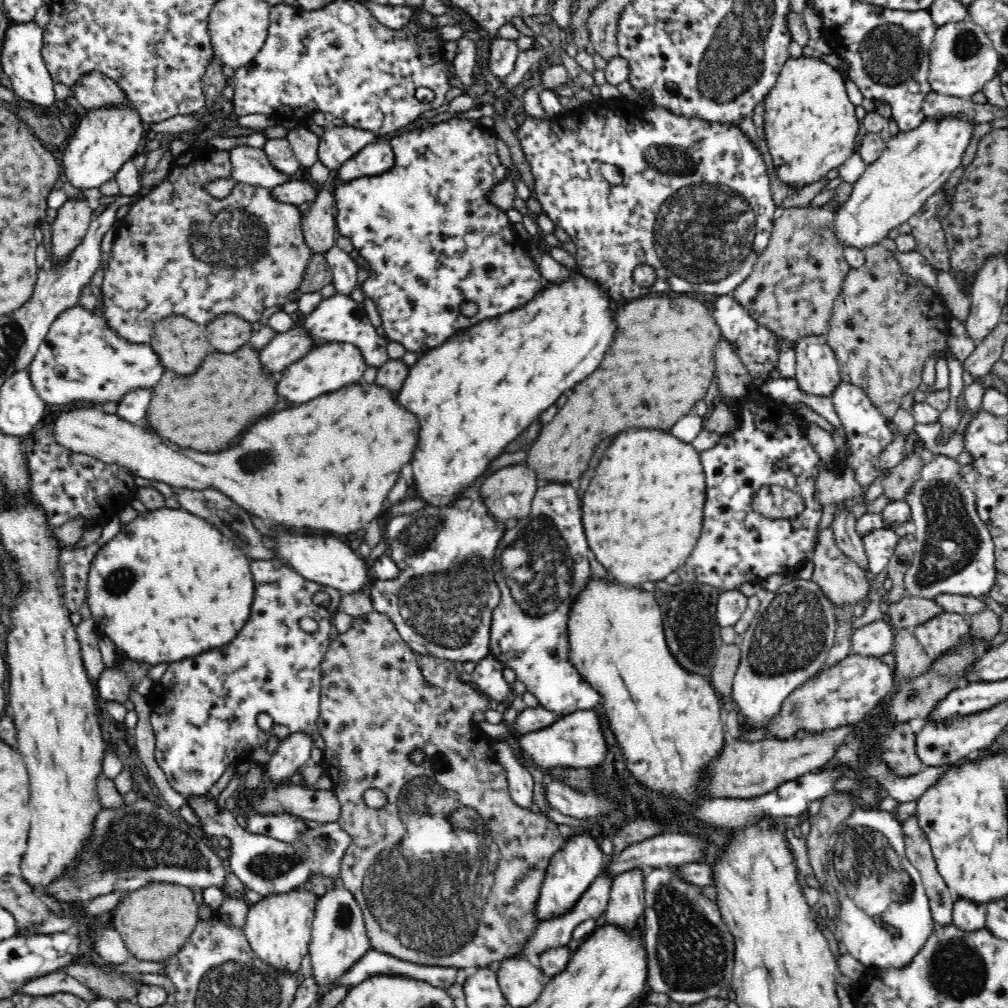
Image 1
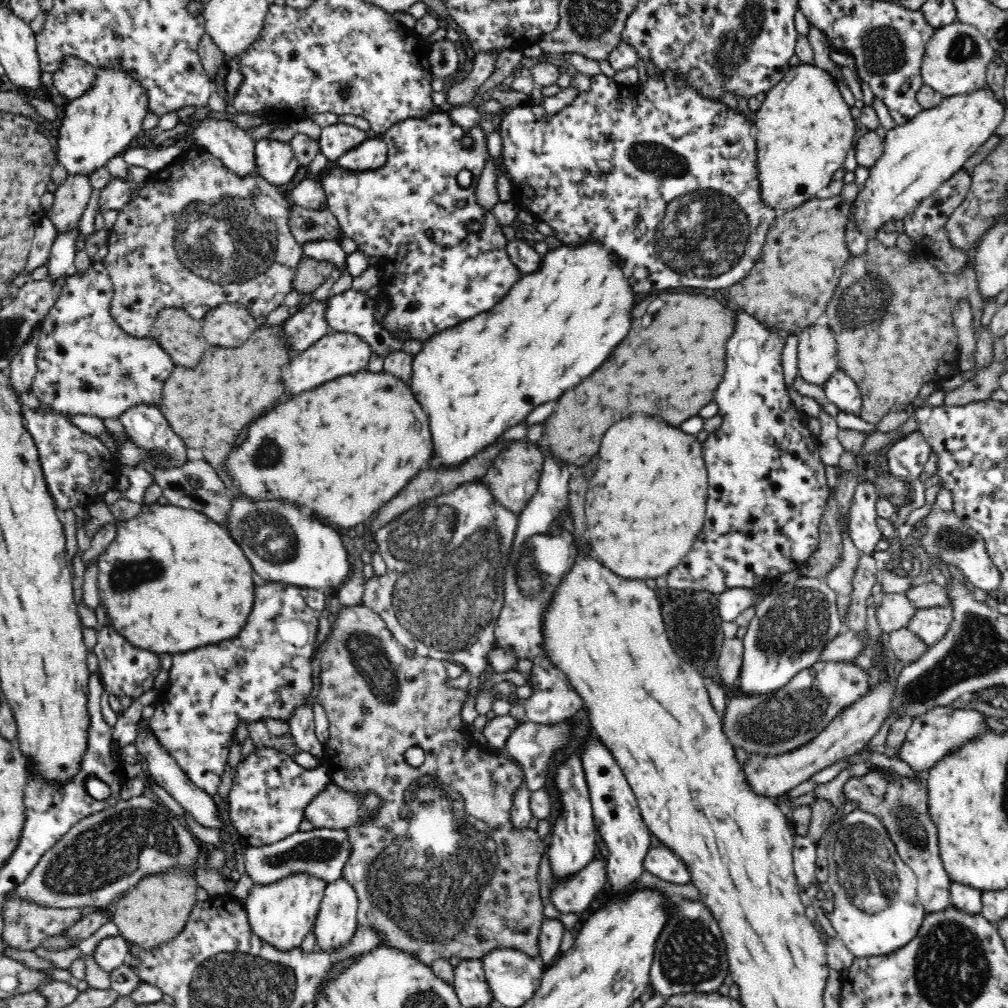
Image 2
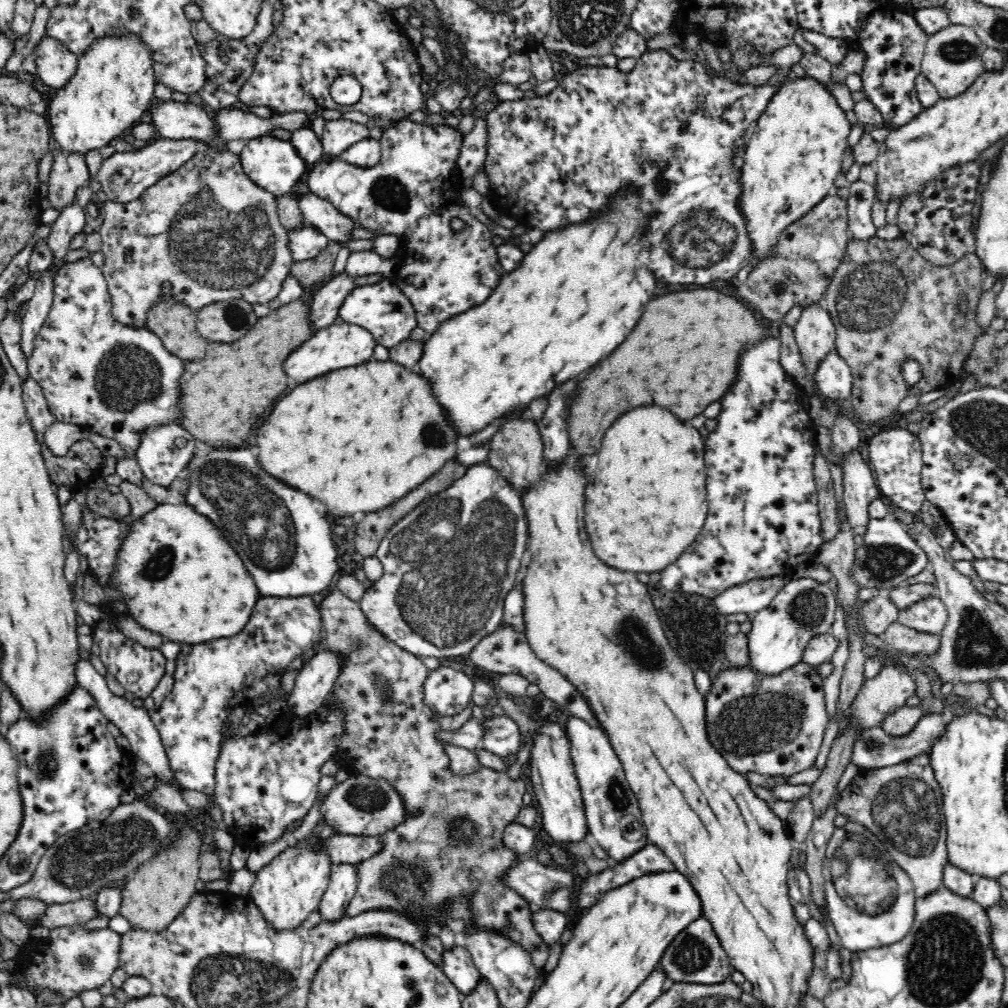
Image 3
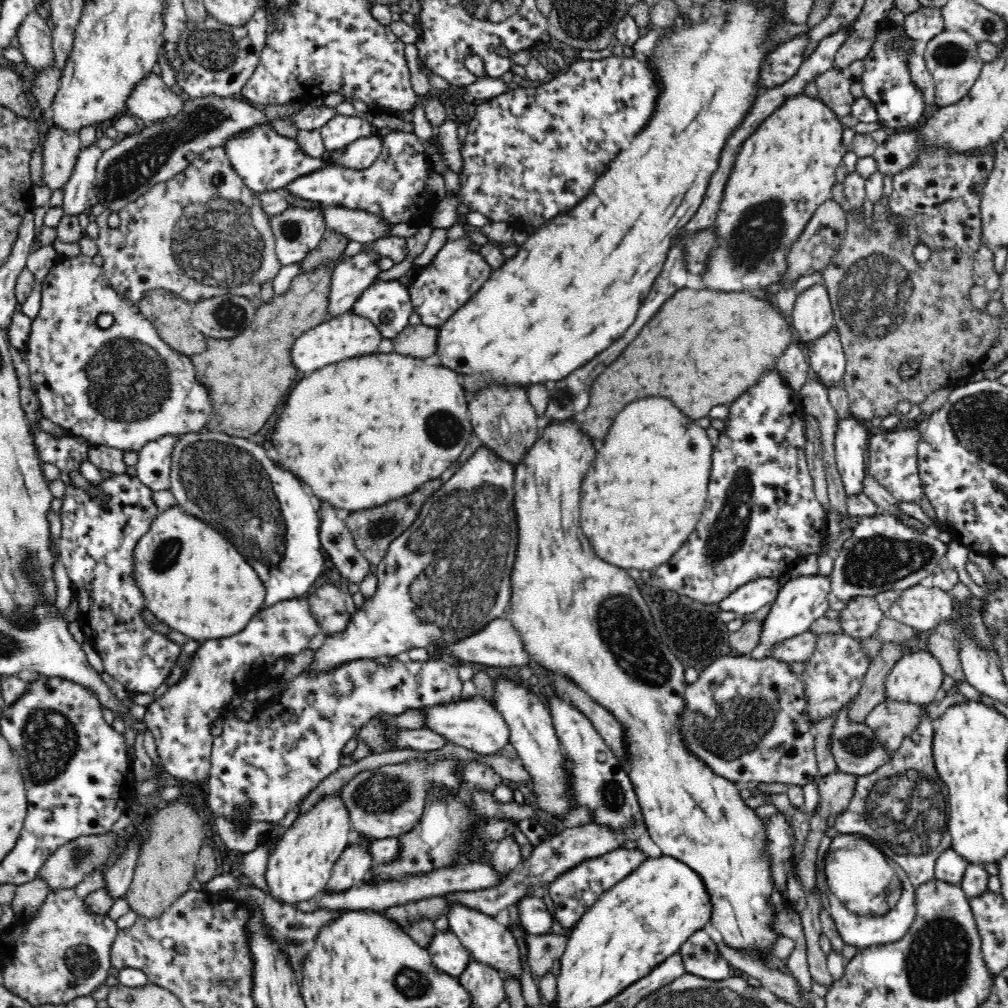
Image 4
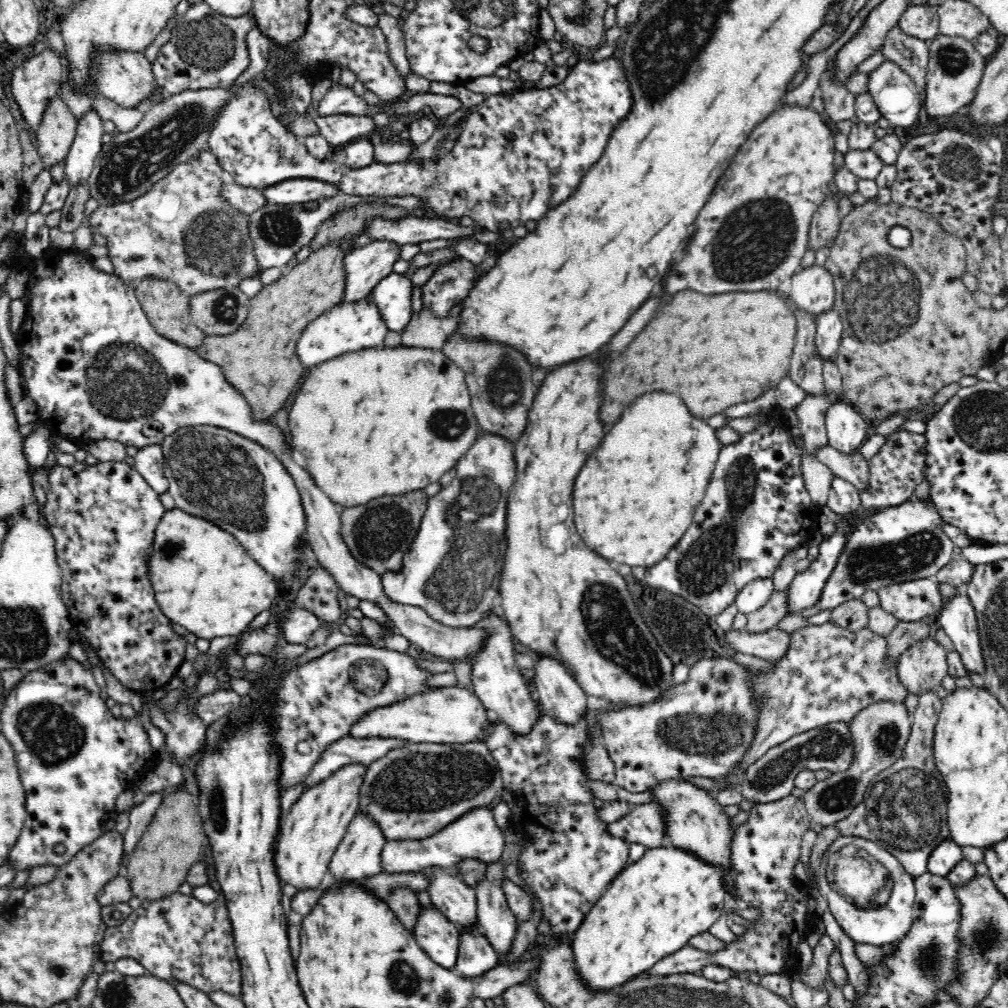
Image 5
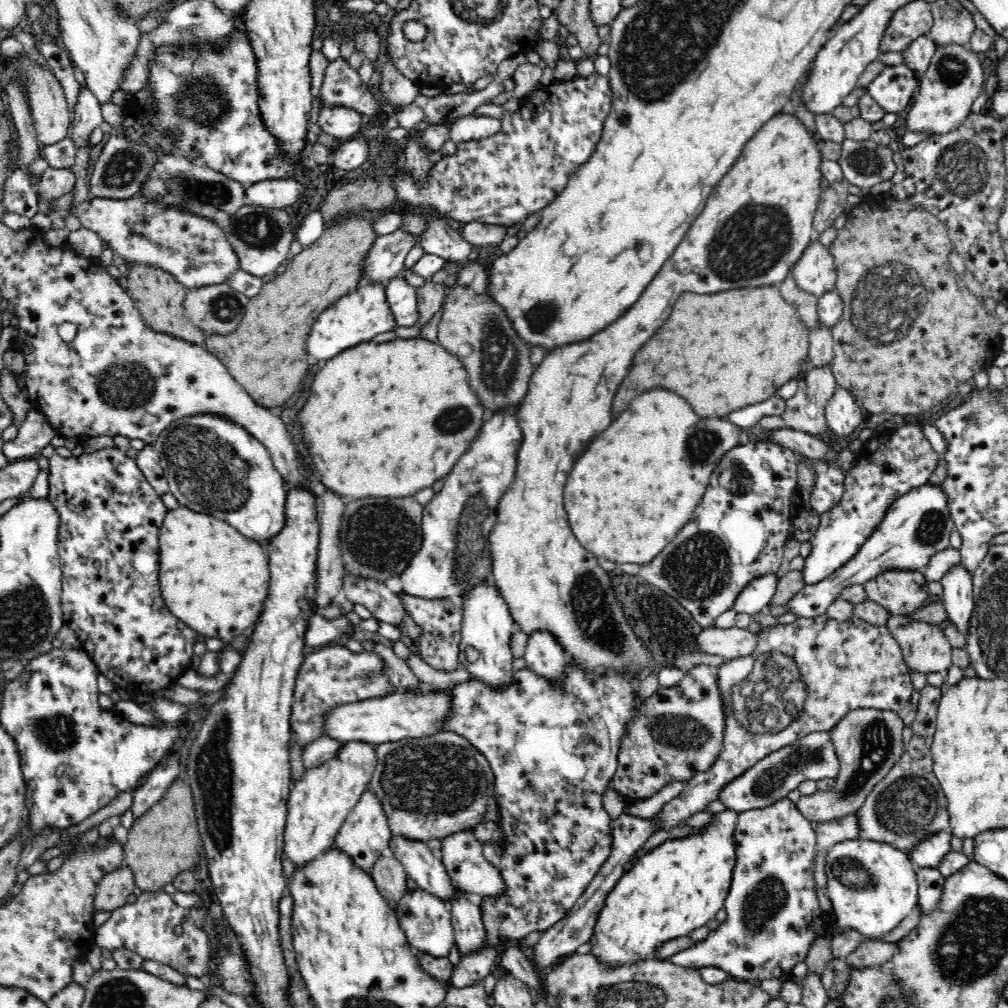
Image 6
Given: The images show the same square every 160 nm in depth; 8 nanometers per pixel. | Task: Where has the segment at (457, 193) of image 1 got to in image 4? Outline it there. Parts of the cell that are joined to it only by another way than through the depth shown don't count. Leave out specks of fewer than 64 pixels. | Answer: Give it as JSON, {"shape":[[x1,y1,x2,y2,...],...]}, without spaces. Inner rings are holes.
{"shape":[[394,131,383,136,382,142,379,157,368,168,355,171,334,162,325,169,318,169,294,180,285,186,282,193,302,200,312,200,324,206,362,208,394,225,428,220,439,203,434,196,426,194,426,172,430,165,426,160,422,141,413,132],[462,221,448,227,449,241,428,265,417,269,413,283,408,287,414,310,420,315,422,323,432,328,441,327,454,313,463,308,482,288,482,284,494,270,486,259,480,256,474,245,471,245,468,228]]}

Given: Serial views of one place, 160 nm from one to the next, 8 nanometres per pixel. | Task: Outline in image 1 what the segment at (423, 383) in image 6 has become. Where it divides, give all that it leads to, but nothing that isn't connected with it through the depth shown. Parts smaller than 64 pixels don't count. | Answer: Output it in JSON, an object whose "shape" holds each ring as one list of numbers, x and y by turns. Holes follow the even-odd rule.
{"shape":[[365,381,348,384,348,388,330,392,330,396,318,396,318,400,310,400,310,404,274,412,250,426,236,448,218,454,178,448,170,440,122,420,116,413,107,414,100,407,60,414,54,418,53,425,56,442,72,452,89,455,106,464,116,464,127,468,133,476,159,480,173,488,183,486,202,490,213,486,244,510,260,518,272,518,276,524,288,528,322,534,350,534,366,528,368,522,372,522,384,510,388,492,398,482,402,466,412,460,414,448,418,446,418,418,400,406,397,394,377,382]]}

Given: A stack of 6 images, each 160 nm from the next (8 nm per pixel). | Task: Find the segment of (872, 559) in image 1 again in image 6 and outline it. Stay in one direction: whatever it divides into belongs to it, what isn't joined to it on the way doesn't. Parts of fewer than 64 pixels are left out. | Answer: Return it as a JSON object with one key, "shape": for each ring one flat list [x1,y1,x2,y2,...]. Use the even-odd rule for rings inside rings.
{"shape":[[837,386,830,400,826,402,827,426,836,436,850,436,865,418,864,408,855,396,844,387]]}

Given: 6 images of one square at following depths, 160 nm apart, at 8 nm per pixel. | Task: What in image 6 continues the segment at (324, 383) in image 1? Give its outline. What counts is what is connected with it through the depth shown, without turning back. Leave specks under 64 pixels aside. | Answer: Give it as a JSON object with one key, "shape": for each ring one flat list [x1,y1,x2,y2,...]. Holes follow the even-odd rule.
{"shape":[[366,278,365,283,358,284,354,290,334,300,329,308,325,309,326,312,318,316,318,320,312,326,312,332,306,342,308,354,314,356,316,360,330,360,346,348,370,341,382,332,394,331,397,324,386,296,389,281,389,279,367,280]]}

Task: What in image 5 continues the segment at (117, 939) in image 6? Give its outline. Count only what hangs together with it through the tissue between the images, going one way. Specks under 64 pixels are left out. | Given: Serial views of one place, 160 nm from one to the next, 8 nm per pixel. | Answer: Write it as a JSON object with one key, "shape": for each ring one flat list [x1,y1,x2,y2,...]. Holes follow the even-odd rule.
{"shape":[[178,891,158,900,142,900,141,905,132,909,130,916,120,926,110,926,104,932,105,936,99,950,100,959,104,962,115,962,124,956,129,956,138,960,148,974,153,974,162,980,175,978,205,993,222,990,226,994,240,997,240,959,233,944,233,930,225,906,226,899,222,894,208,904,199,902,191,894,184,895]]}

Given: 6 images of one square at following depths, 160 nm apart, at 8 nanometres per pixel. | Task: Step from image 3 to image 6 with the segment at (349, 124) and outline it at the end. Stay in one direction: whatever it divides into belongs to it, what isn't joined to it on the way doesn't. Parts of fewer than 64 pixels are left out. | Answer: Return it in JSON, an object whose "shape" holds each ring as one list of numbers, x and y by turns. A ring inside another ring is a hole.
{"shape":[[324,106,319,112,318,125,326,134,348,140,348,136,361,131,362,114,349,106]]}

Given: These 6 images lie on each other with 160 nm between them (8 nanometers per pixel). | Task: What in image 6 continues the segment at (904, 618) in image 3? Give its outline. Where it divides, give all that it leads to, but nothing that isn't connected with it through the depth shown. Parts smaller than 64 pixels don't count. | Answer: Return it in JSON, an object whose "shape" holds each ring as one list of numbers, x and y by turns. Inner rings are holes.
{"shape":[[884,570,866,580,862,587,868,599,894,614,913,613,933,598,924,576,916,570]]}

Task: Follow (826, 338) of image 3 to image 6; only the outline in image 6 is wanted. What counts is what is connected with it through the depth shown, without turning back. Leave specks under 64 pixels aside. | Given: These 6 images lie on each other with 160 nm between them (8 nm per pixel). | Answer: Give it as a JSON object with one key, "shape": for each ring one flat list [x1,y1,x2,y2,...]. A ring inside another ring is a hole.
{"shape":[[817,236,804,250,799,262,793,265,791,275,802,290,820,297,835,288,837,276,830,248,826,248,816,239]]}

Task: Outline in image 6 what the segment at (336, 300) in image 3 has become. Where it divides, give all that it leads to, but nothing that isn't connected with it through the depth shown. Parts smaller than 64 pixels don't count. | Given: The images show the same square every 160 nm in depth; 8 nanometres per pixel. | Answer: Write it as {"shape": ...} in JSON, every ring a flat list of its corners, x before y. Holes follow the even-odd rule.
{"shape":[[403,226,390,232,390,234,383,234,376,238,370,254,365,258,365,265,363,268,363,278,360,284,365,283,367,280,392,280,399,276,402,269,405,268,405,260,408,252,414,248,414,246,420,245,421,237,416,237,415,234,408,232]]}

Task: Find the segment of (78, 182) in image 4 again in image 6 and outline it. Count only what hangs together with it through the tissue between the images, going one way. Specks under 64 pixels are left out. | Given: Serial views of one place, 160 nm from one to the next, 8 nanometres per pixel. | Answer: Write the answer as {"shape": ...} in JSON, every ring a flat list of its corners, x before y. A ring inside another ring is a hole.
{"shape":[[86,83,80,84,76,104,74,107,74,122,72,124,72,140,75,146,91,148,88,136,94,128,100,126,103,120,101,106,96,95,89,90]]}

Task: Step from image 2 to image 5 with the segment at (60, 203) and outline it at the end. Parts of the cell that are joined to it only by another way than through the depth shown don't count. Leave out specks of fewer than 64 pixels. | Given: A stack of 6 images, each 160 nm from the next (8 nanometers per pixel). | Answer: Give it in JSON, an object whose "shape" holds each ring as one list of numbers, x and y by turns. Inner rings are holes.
{"shape":[[52,96,44,108,34,141,46,170,68,154,76,136,76,126,77,119,62,96]]}

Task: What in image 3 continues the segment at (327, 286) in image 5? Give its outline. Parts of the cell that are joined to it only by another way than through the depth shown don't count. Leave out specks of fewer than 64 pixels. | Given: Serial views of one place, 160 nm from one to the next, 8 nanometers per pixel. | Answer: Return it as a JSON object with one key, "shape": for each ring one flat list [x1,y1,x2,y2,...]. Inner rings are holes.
{"shape":[[302,296,294,302,283,304,277,310,270,310,270,313,259,318,258,324,246,332,238,342,234,344,210,344,204,360,188,362,186,372,182,376,182,402,184,406,181,414,181,425,198,440,204,440,209,446,240,446,244,444,244,436,252,432,252,428,258,424,262,414,276,404,276,400,286,388,286,374,282,370,282,364,286,356,296,350,304,340,308,340,314,334,312,319,310,319,311,301,302,299]]}

